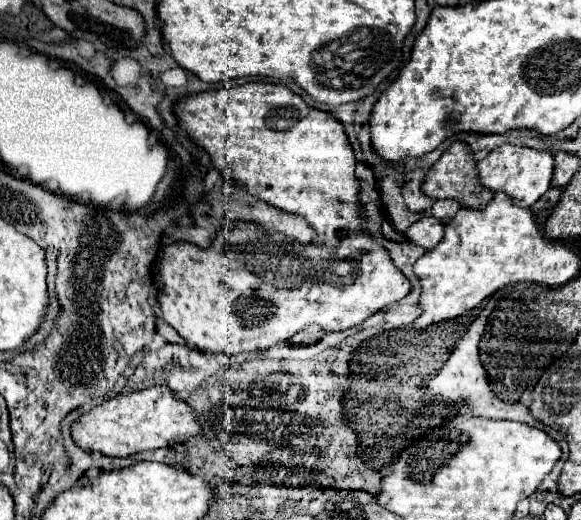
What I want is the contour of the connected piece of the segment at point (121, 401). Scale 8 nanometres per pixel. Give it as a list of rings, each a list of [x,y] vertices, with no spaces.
[[[152,386],[146,390],[136,390],[132,394],[120,394],[96,406],[72,426],[72,436],[76,444],[84,450],[126,458],[142,450],[176,446],[200,434],[202,424],[196,416],[198,414],[194,412],[194,408],[188,406],[184,400],[176,398],[170,388]]]

